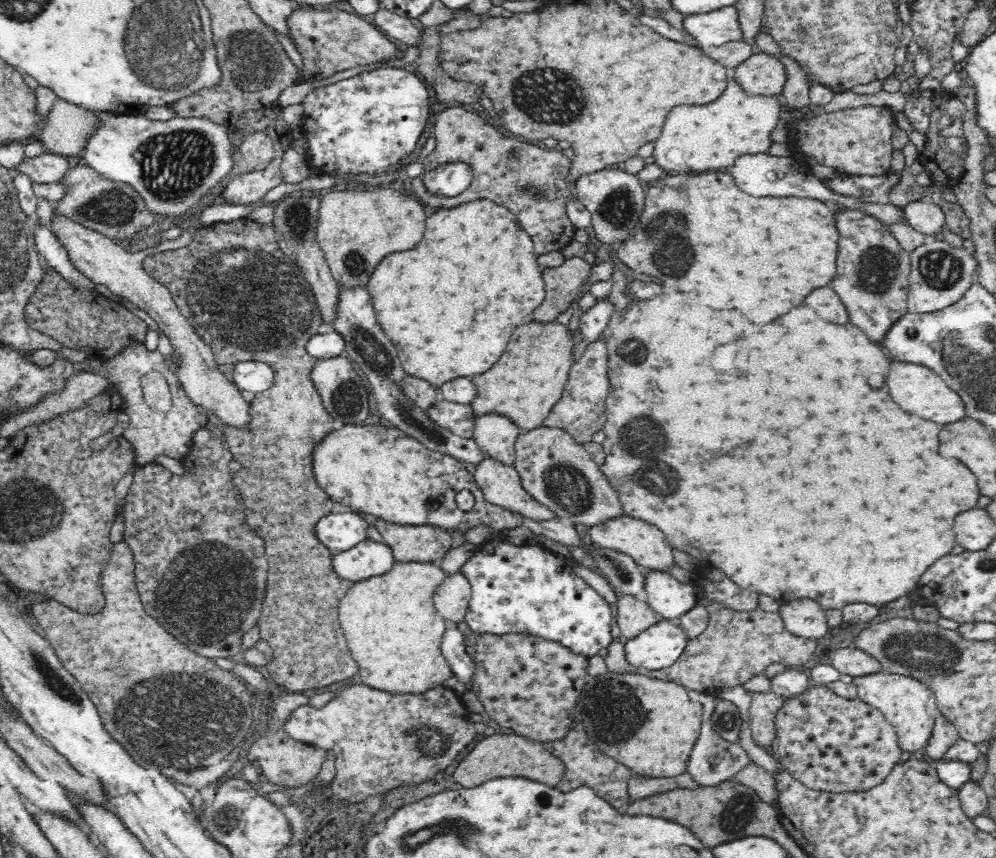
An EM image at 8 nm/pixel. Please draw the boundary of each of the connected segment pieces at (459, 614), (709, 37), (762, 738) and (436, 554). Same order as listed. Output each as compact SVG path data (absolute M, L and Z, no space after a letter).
M461 572L448 574L442 586L435 588L434 606L444 620L454 625L465 620L471 599L471 585Z
M735 6L684 15L683 25L684 31L702 46L722 46L726 42L741 41L743 38Z
M750 691L749 695L752 699L748 714L752 738L760 747L773 750L776 742L775 712L782 706L784 697L776 696L774 692Z
M379 519L372 523L400 562L439 562L452 549L451 532L432 525L402 525Z

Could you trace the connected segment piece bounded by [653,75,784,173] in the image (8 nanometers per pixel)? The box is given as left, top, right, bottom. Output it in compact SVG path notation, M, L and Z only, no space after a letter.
M730 75L724 92L712 104L700 106L700 110L682 104L670 112L660 138L654 142L655 163L665 173L677 173L680 170L707 172L732 166L742 154L766 152L773 143L770 134L778 126L783 110L778 97L749 95Z

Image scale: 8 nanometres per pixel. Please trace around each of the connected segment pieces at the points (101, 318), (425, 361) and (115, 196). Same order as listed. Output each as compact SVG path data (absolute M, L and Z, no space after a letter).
M44 265L43 279L38 283L36 290L30 295L23 315L27 324L34 330L47 335L48 338L52 338L62 345L66 345L66 348L84 349L90 358L99 358L102 362L122 352L132 342L144 343L149 332L146 322L126 309L120 302L103 297L96 290L90 291L90 289L78 289L78 287L74 287L72 281L64 279L54 267L47 265Z
M488 199L465 202L450 208L450 210L438 210L436 214L432 214L426 220L424 238L416 248L412 248L408 252L394 252L394 254L386 256L376 266L376 270L370 274L368 292L370 292L372 302L374 302L378 324L388 334L388 338L392 338L392 342L396 344L398 358L400 358L402 368L406 373L428 381L436 388L450 379L482 374L482 372L490 370L500 360L502 350L504 350L504 346L508 342L508 336L512 336L514 328L518 324L524 324L526 316L532 314L538 308L538 304L542 304L542 300L544 300L544 282L542 282L542 276L540 276L542 272L540 272L538 262L536 262L536 254L534 254L534 246L532 246L534 242L530 240L530 236L522 228L518 228L518 221L514 220L514 218L514 214L508 212L506 207L498 206L498 204L494 204L494 201Z
M72 159L70 170L61 179L66 185L66 194L53 207L56 215L66 215L84 227L100 232L111 240L137 238L145 229L154 224L156 215L146 208L144 199L129 184L108 180L97 170L83 164L79 159Z

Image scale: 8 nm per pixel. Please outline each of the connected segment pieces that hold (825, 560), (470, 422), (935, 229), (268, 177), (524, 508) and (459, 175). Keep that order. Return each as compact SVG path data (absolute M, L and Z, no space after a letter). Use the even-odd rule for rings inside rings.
M694 292L660 294L646 300L633 299L621 312L621 318L606 342L610 390L605 400L607 419L602 428L606 438L602 445L606 460L600 468L617 492L624 513L628 517L644 520L658 527L675 550L698 556L711 567L724 572L744 590L772 596L780 603L788 603L806 596L806 599L816 600L825 610L842 608L842 604L854 600L862 602L864 598L866 603L880 606L900 596L906 596L916 588L916 582L928 570L930 564L934 564L944 554L952 552L952 548L956 546L952 530L956 514L974 508L980 498L976 476L962 462L948 462L944 456L938 454L938 432L940 432L938 424L902 412L902 408L898 408L892 402L886 384L882 388L874 388L870 384L872 376L888 374L886 370L890 366L890 360L852 322L830 324L818 318L812 312L812 308L798 306L768 326L756 326L750 324L738 310L712 310L708 306L700 306ZM744 438L746 442L750 442L750 438L752 440L760 438L760 446L744 446Z
M449 400L436 401L433 407L424 410L434 424L445 428L456 436L473 438L475 414L468 404L458 404Z
M916 200L905 204L902 209L906 222L926 236L934 237L946 227L944 211L930 200Z
M280 156L272 159L263 169L234 175L221 194L221 200L231 205L252 204L260 200L271 188L282 184Z
M486 454L484 456L484 460L478 464L473 476L486 501L495 506L518 512L534 522L556 519L554 513L536 502L523 489L522 479L514 466L505 466Z
M449 162L438 165L434 171L423 173L422 180L427 190L436 196L455 198L461 192L468 190L473 182L473 168L466 162Z

